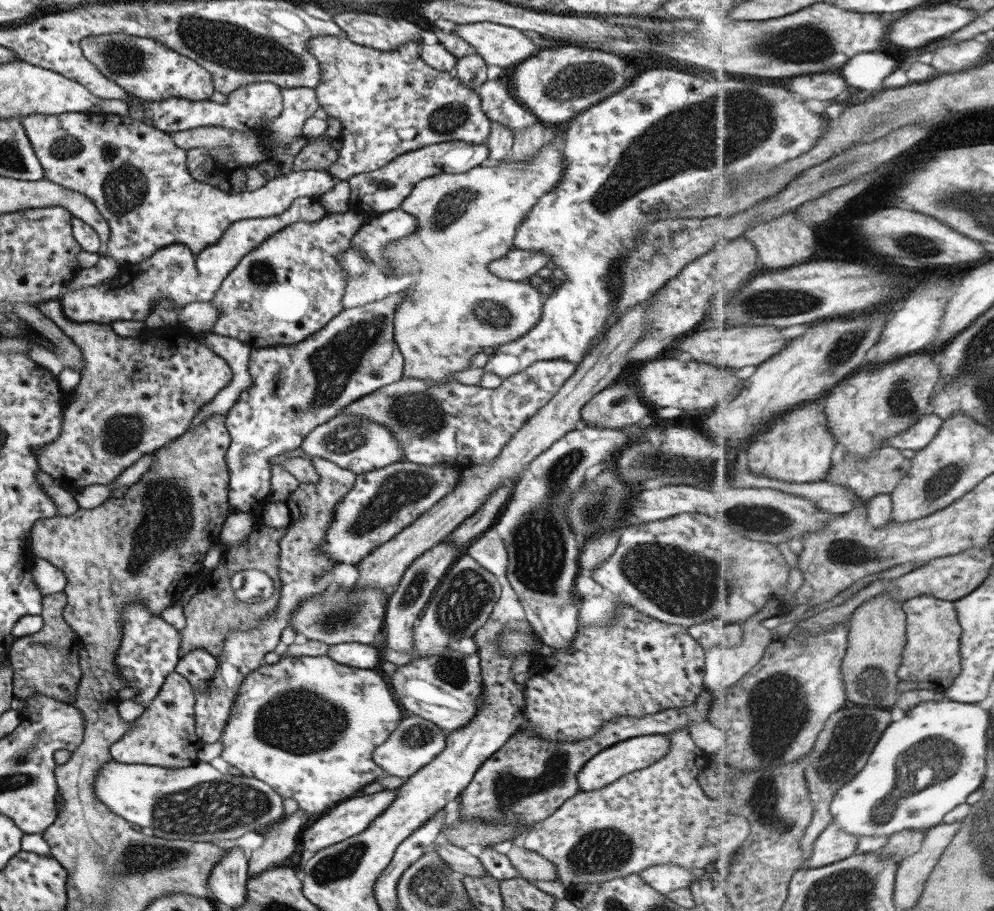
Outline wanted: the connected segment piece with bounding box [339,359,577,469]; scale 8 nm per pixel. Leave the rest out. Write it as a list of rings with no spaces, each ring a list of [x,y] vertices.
[[[564,359],[539,360],[522,372],[503,379],[498,388],[482,388],[480,385],[462,384],[456,380],[427,382],[417,378],[402,378],[359,398],[339,413],[360,415],[387,426],[401,444],[404,461],[426,467],[440,465],[468,469],[490,464],[494,458],[499,457],[512,436],[561,389],[576,369],[576,364]]]

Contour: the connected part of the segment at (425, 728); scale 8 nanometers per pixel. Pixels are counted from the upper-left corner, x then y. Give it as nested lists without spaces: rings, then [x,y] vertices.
[[[405,716],[386,742],[374,749],[374,762],[385,770],[386,775],[399,776],[406,780],[441,754],[446,746],[447,734],[434,722],[421,716]]]

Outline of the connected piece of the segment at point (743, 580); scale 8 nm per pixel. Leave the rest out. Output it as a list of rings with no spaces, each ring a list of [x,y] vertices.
[[[685,513],[650,523],[624,525],[621,528],[619,543],[614,554],[590,574],[594,582],[598,582],[606,593],[614,596],[619,601],[629,604],[632,608],[652,618],[667,622],[668,624],[682,625],[687,629],[695,624],[714,619],[720,621],[728,620],[732,624],[738,624],[738,622],[744,622],[744,620],[750,621],[752,616],[758,619],[760,614],[762,615],[762,610],[776,598],[776,594],[778,594],[782,588],[788,588],[790,576],[792,576],[792,567],[790,567],[789,560],[786,560],[784,552],[778,548],[777,544],[752,540],[750,537],[743,536],[737,531],[734,531],[728,519],[721,522],[718,518],[714,519],[713,517],[699,513]]]

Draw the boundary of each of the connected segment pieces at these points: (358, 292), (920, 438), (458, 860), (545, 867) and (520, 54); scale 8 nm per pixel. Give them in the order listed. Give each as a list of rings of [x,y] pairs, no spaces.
[[[350,244],[348,251],[344,251],[340,256],[339,263],[349,278],[345,295],[342,297],[344,309],[382,300],[386,295],[400,292],[413,283],[413,278],[410,276],[390,280],[381,272],[379,266],[369,262],[366,255],[360,249],[356,249],[356,244]]]
[[[926,414],[918,424],[909,428],[905,434],[887,440],[885,446],[920,452],[925,450],[937,438],[944,426],[945,420],[939,414]]]
[[[437,840],[434,851],[442,857],[442,860],[445,860],[445,864],[449,864],[454,872],[460,872],[468,877],[483,876],[488,873],[476,854],[473,855],[447,840]]]
[[[514,842],[506,855],[512,866],[518,871],[519,876],[527,881],[557,879],[554,864],[537,852],[520,846],[519,842]]]
[[[493,22],[458,25],[452,33],[466,40],[476,53],[480,53],[487,66],[496,65],[508,70],[541,49],[517,28]]]

